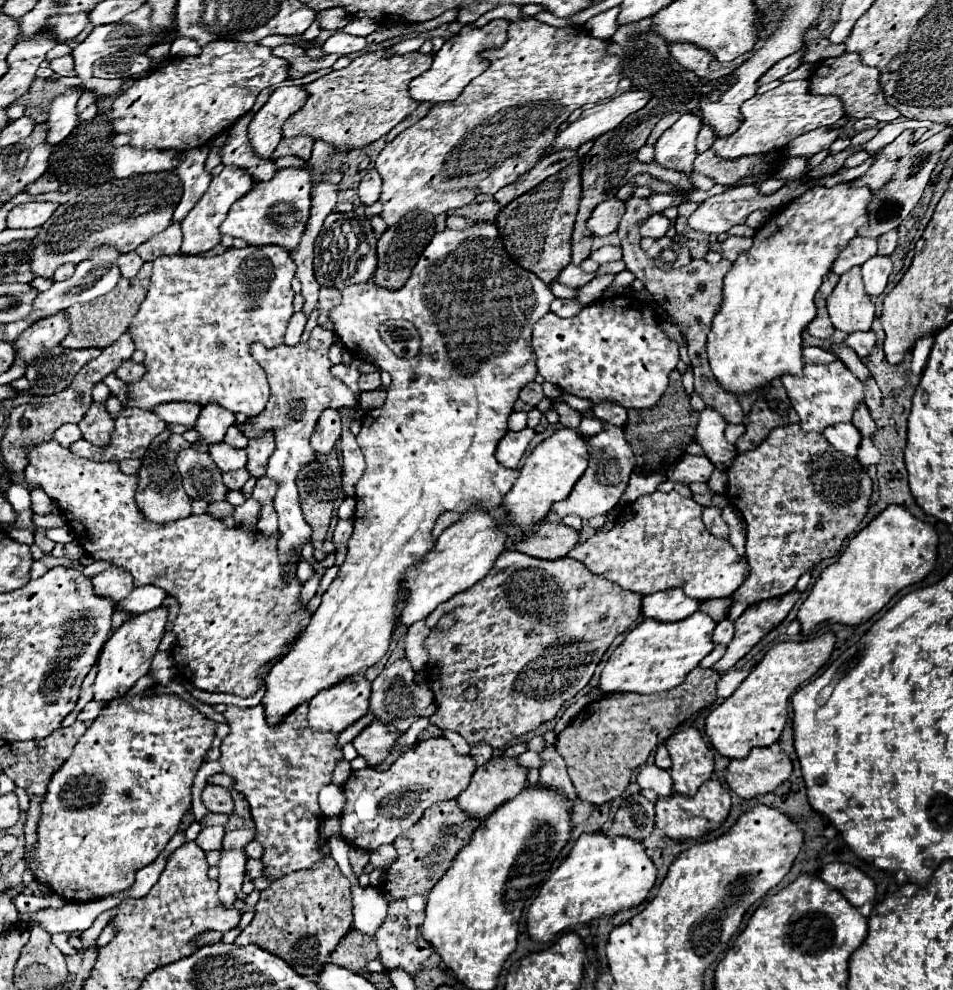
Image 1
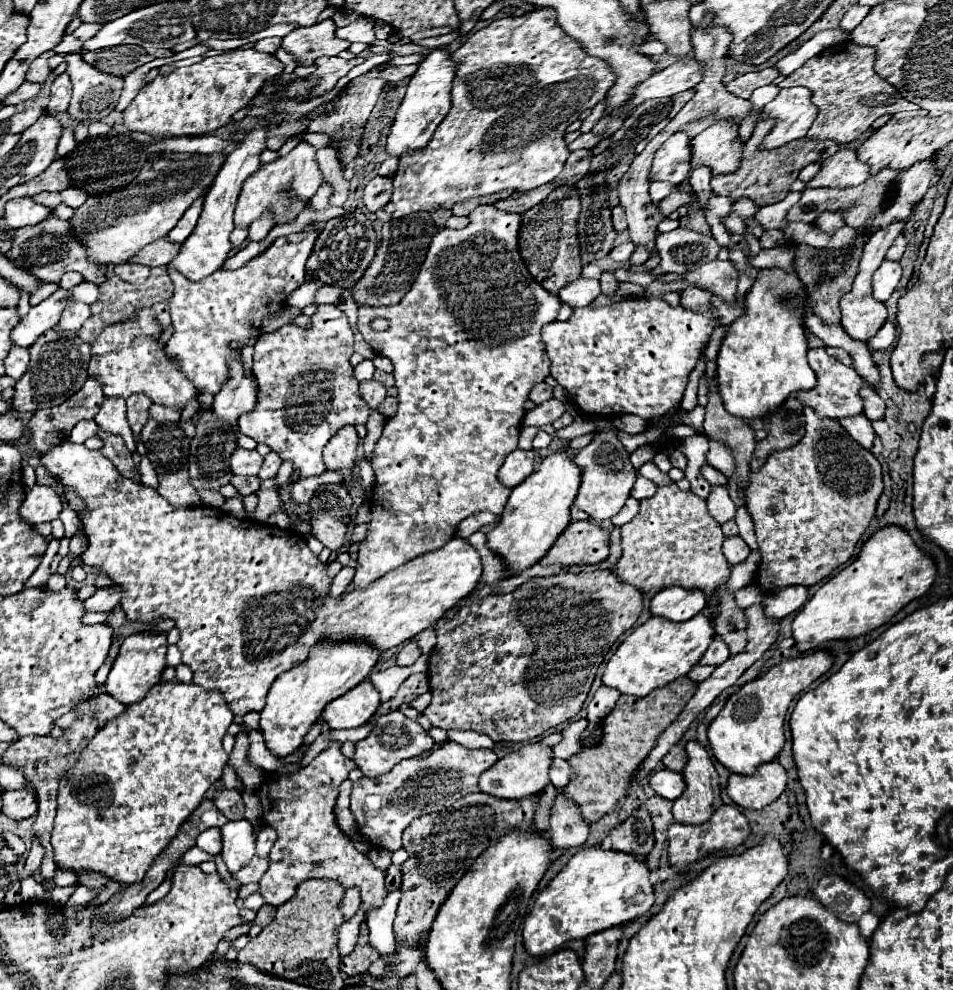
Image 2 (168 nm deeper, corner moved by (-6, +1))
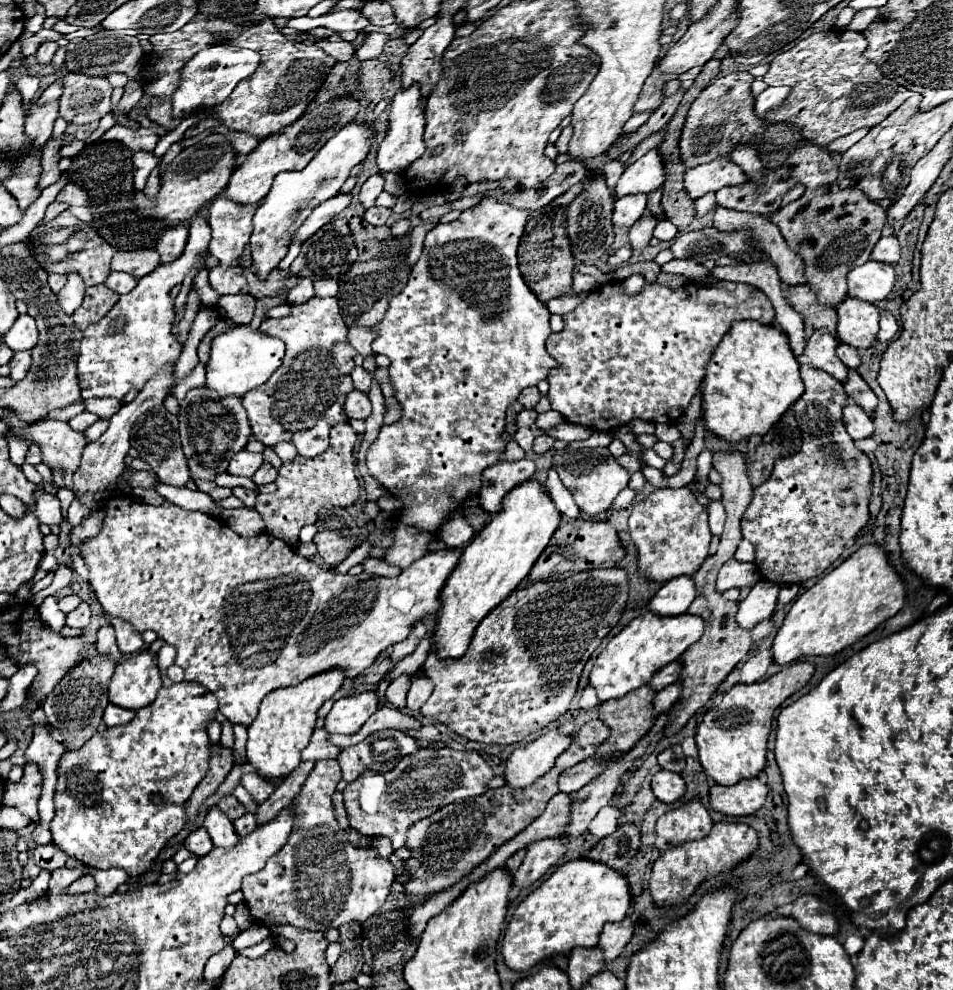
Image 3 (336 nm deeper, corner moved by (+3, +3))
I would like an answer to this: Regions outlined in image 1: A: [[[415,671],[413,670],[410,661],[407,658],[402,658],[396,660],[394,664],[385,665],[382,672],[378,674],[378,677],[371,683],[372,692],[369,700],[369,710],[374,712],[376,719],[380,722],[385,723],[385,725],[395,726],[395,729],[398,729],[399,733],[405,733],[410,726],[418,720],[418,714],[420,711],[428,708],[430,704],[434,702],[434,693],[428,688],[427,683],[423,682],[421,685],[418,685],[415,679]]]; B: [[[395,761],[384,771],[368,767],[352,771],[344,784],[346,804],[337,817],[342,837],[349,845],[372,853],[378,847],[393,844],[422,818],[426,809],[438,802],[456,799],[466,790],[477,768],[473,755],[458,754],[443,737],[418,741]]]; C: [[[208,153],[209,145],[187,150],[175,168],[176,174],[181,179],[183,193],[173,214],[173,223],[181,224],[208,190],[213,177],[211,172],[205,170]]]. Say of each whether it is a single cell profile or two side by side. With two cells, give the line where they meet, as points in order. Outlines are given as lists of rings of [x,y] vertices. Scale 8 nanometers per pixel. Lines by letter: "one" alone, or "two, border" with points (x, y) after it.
A: one
B: one
C: one

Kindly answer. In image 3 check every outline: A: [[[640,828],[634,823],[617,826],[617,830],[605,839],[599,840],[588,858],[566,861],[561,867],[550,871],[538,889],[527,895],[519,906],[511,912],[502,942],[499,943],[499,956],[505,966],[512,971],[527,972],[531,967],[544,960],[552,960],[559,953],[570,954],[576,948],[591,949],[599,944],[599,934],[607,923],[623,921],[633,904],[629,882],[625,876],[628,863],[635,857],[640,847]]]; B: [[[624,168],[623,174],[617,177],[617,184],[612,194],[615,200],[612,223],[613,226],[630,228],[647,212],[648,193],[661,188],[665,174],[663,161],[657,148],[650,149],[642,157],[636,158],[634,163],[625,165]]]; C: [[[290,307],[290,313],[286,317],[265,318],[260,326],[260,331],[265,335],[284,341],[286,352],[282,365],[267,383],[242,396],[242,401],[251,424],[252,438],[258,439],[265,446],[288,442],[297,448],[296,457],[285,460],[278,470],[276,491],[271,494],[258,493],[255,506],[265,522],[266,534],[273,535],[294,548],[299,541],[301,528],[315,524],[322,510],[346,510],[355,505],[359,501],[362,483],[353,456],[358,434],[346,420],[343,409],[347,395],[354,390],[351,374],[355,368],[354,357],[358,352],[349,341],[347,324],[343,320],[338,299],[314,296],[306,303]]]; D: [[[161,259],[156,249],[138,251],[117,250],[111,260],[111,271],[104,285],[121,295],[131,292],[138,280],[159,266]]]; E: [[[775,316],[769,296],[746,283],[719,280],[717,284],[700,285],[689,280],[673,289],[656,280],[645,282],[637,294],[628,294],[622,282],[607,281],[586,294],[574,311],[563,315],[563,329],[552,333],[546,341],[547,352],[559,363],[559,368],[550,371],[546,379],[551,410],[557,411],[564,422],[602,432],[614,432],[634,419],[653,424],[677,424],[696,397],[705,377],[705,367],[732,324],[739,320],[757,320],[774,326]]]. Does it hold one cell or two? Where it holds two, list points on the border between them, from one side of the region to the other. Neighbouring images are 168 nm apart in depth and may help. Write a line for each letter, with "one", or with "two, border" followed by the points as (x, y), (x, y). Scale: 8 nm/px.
A: two, border (588, 859), (601, 862), (612, 869), (624, 873)
B: two, border (647, 194), (642, 192), (627, 194), (615, 200)
C: two, border (346, 420), (340, 420), (330, 427), (328, 443), (324, 450), (310, 457), (297, 454)
D: two, border (112, 272), (122, 271), (132, 274), (138, 279)
E: one

